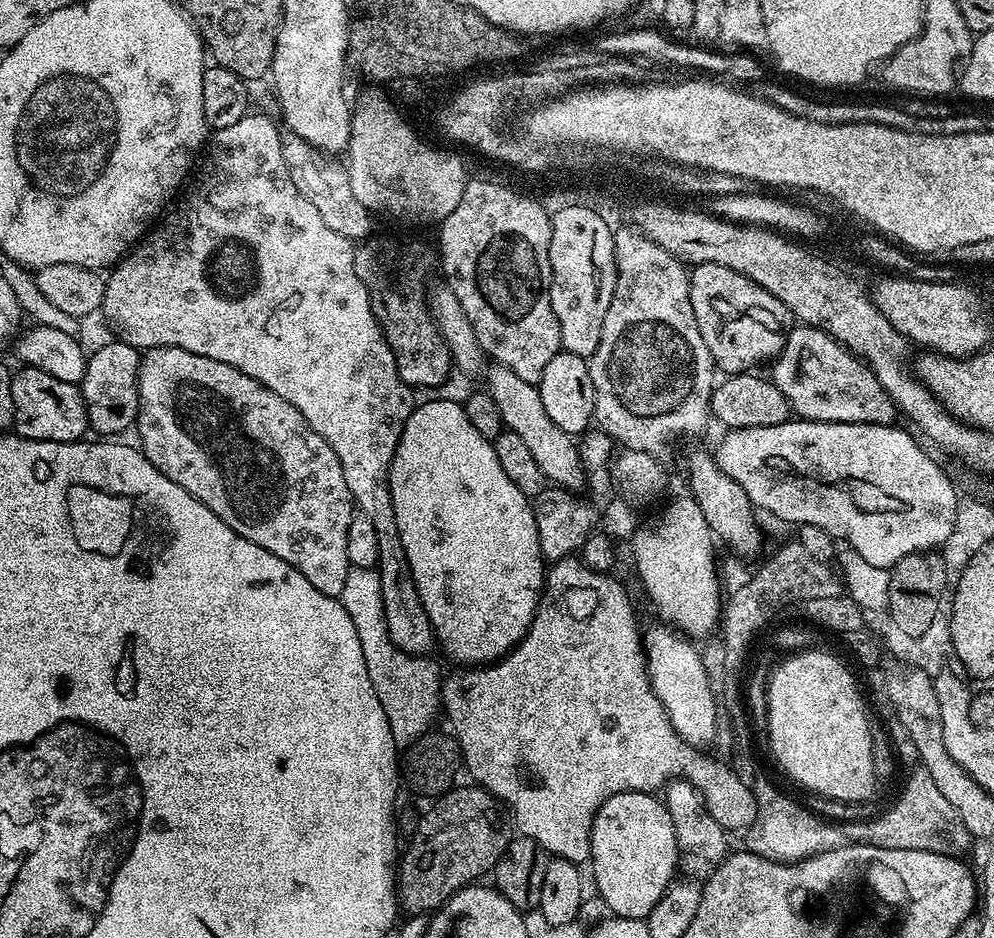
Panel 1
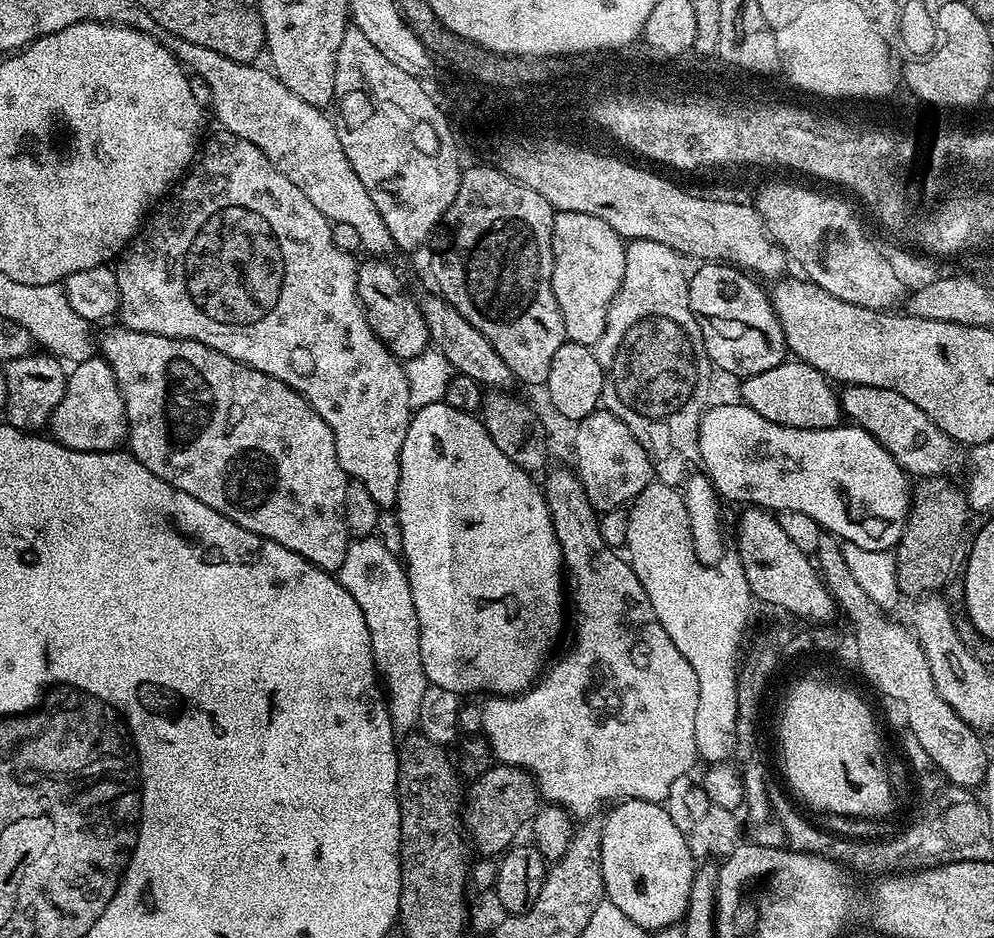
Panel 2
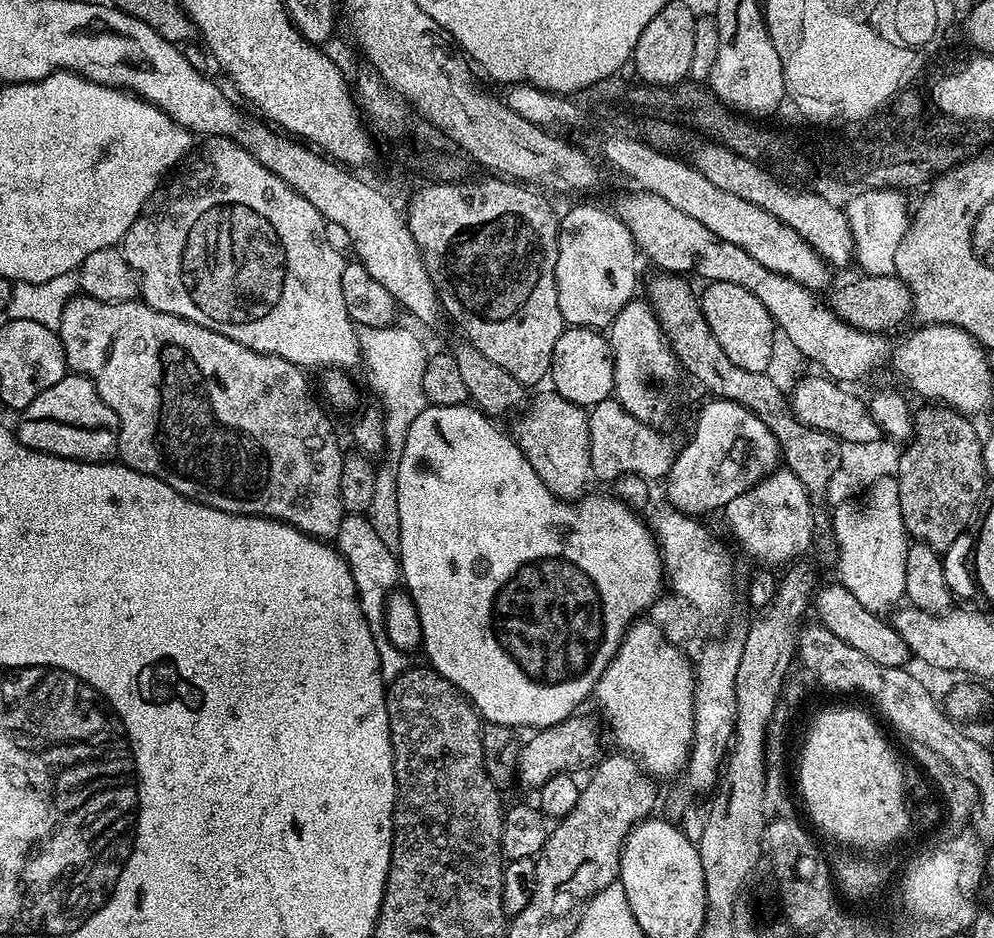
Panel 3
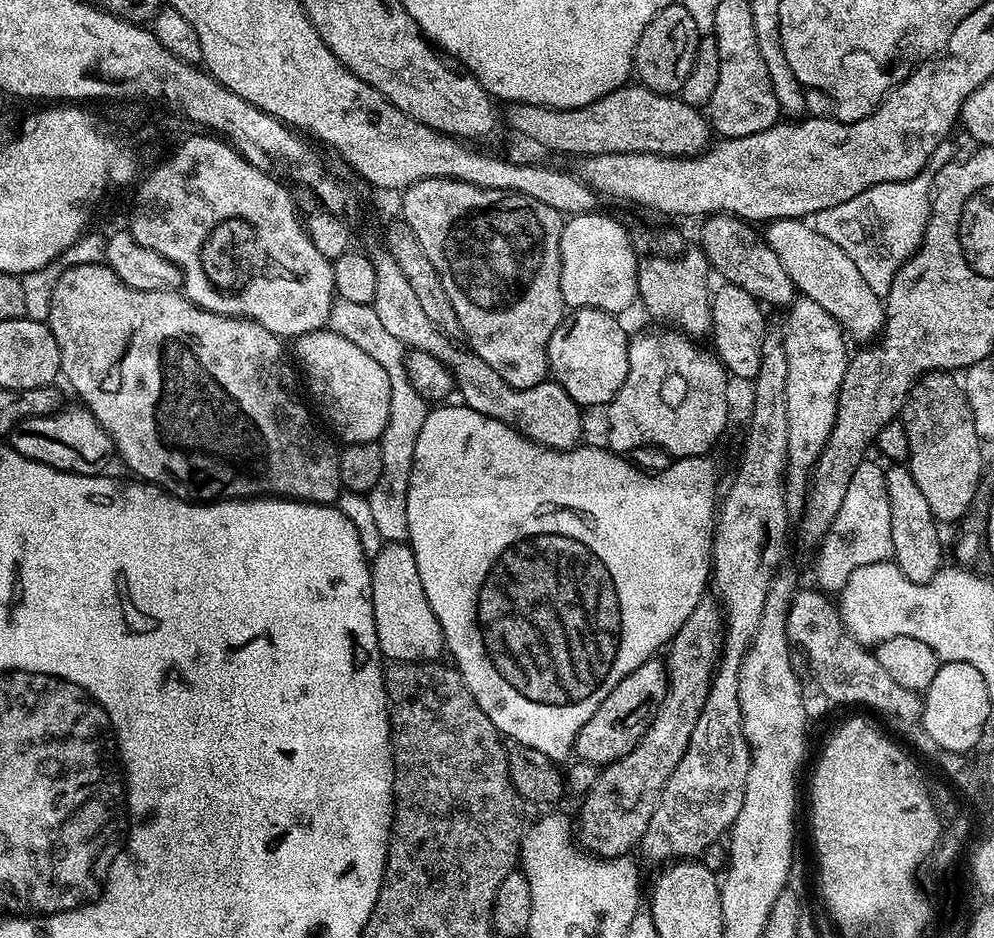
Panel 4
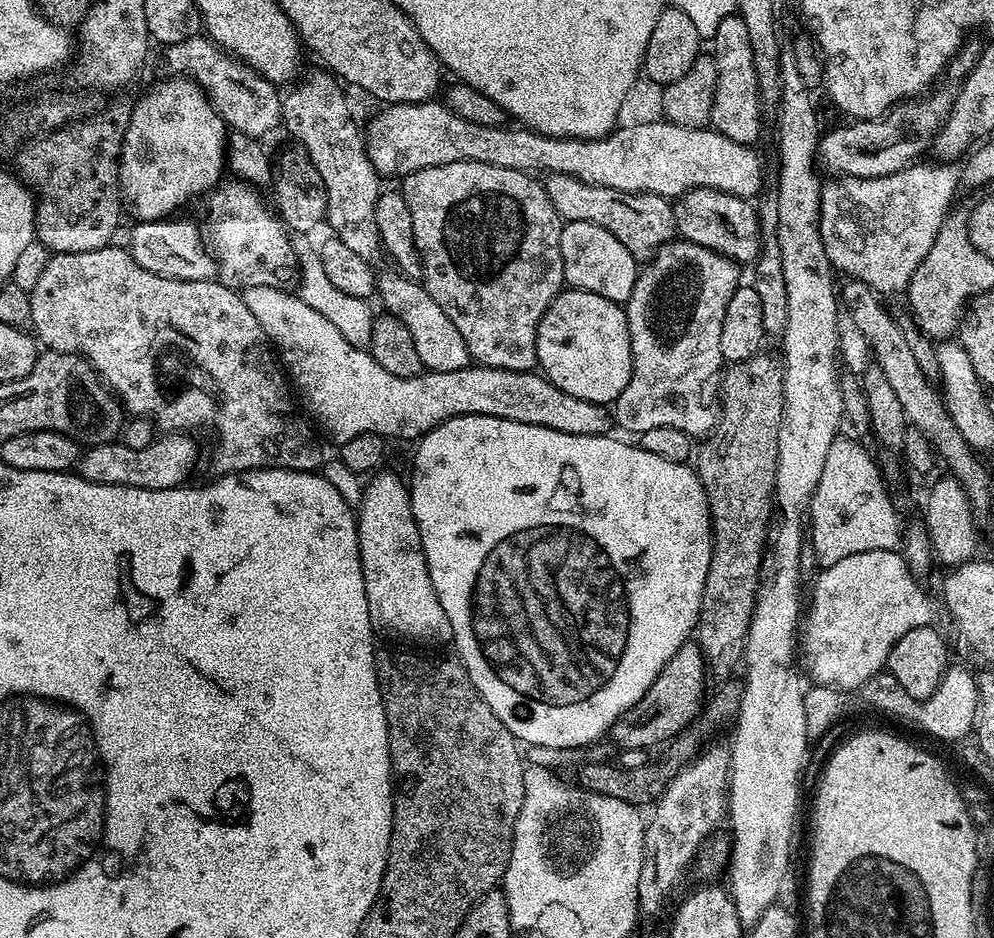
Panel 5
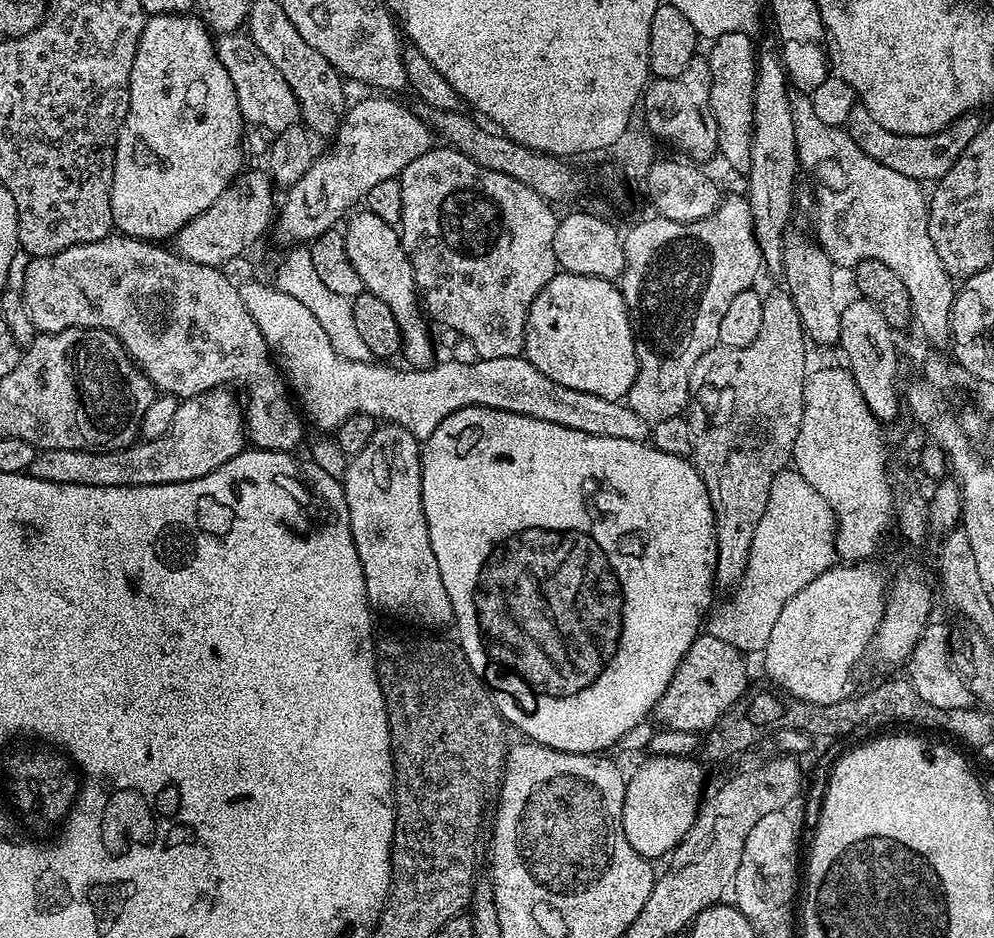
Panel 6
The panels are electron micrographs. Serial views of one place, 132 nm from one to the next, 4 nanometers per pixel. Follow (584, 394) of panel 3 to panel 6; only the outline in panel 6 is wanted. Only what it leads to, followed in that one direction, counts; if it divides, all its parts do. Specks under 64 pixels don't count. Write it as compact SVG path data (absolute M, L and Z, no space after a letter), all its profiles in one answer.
M557 271L556 277L540 291L530 306L523 355L531 364L538 366L546 378L554 378L554 382L562 382L562 386L570 386L570 390L582 390L598 398L623 401L630 386L634 386L638 358L632 317L628 314L619 287L610 280Z

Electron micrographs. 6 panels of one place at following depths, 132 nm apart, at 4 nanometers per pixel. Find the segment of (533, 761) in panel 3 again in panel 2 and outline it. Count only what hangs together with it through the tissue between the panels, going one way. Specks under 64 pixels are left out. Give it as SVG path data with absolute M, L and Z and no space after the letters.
M493 763L486 774L467 785L466 799L462 804L462 824L466 829L467 839L474 848L476 843L481 857L499 857L517 843L516 835L523 828L525 831L526 825L537 813L541 800L536 782L530 773L509 764Z

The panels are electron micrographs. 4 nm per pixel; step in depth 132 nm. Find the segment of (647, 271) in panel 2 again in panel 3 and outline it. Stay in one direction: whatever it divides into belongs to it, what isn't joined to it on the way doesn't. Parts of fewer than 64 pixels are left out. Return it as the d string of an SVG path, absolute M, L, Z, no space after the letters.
M633 298L614 318L607 337L615 366L615 399L644 424L662 426L674 408L682 367L647 299Z

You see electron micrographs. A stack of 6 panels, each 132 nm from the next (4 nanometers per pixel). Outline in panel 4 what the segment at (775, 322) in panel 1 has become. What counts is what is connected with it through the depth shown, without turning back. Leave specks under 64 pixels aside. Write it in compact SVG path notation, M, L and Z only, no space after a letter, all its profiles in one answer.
M724 282L721 288L711 293L712 331L710 340L716 343L715 355L721 364L733 377L740 380L755 381L758 370L762 366L762 344L766 331L764 312L760 301L756 300L746 290Z

